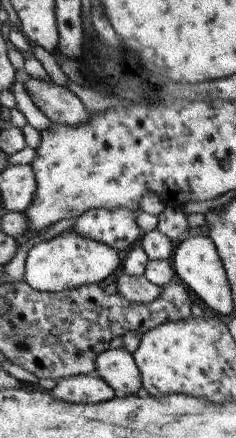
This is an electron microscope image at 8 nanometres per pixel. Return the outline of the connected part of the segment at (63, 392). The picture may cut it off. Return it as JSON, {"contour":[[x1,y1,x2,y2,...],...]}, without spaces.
{"contour":[[97,374,71,375,56,379,50,395,66,403,100,403,111,400,113,389]]}

